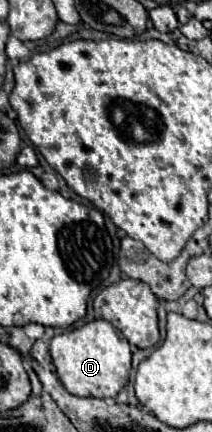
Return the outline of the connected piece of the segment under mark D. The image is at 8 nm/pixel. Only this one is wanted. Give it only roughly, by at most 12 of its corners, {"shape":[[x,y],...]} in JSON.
{"shape":[[95,319],[55,335],[49,355],[77,397],[117,397],[129,341]]}

